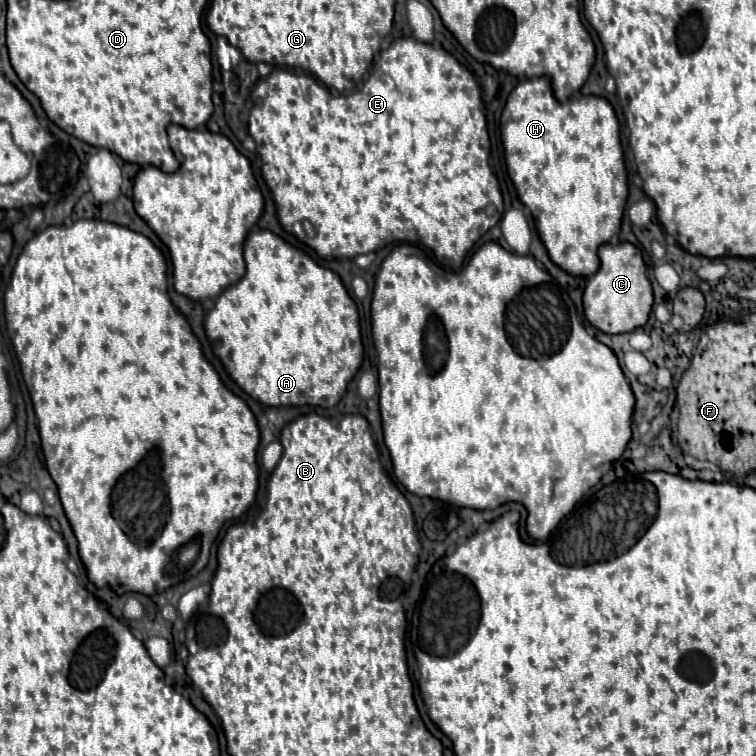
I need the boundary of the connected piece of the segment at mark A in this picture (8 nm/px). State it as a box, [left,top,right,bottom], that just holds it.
[205,231,363,407]

